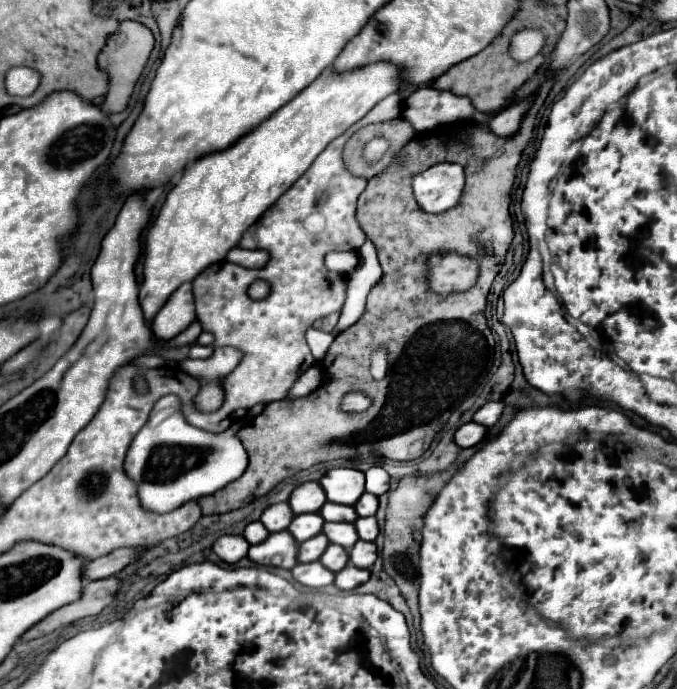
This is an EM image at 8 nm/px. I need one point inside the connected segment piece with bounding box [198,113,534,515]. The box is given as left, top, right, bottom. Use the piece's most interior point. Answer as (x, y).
(430, 369)

